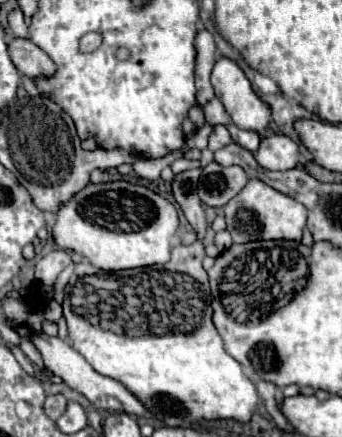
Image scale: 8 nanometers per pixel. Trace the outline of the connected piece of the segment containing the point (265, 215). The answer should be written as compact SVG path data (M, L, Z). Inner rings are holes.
M258 178L248 180L246 188L234 200L224 206L224 216L228 222L228 232L236 244L246 244L252 240L302 240L302 230L306 226L306 208L294 198L270 188Z

